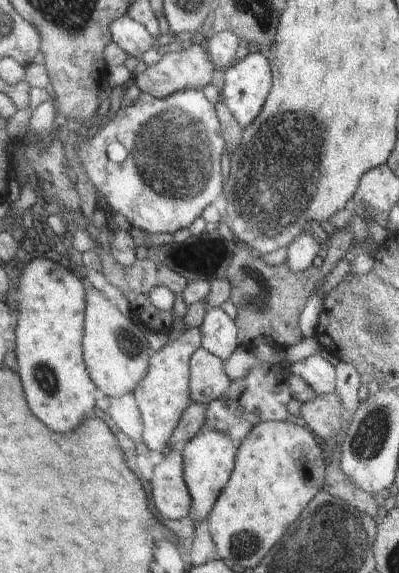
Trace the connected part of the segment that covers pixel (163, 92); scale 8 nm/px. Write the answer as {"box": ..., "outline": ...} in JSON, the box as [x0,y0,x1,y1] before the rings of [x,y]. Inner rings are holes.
{"box":[133,38,216,99],"outline":[[[202,38],[194,41],[190,48],[186,50],[176,50],[176,52],[166,52],[154,66],[141,67],[133,77],[133,84],[142,93],[150,94],[158,99],[168,98],[174,92],[186,90],[186,88],[204,88],[210,84],[213,71],[216,67],[209,59],[209,53]]]}

